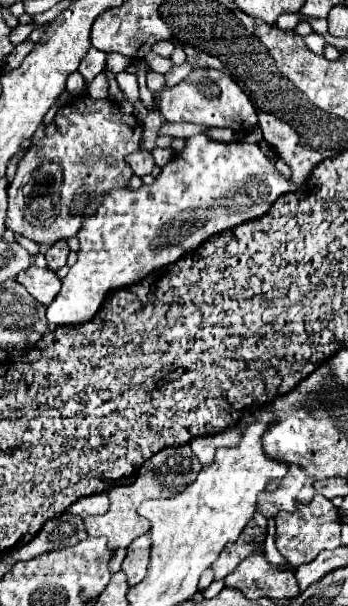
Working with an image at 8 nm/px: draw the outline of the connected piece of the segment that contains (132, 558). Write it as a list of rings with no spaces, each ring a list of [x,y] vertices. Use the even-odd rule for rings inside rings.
[[[149,533],[137,537],[127,547],[127,557],[125,557],[121,569],[127,573],[127,579],[129,579],[131,587],[145,579],[147,569],[149,569],[149,553],[151,553],[151,537],[149,537]]]

